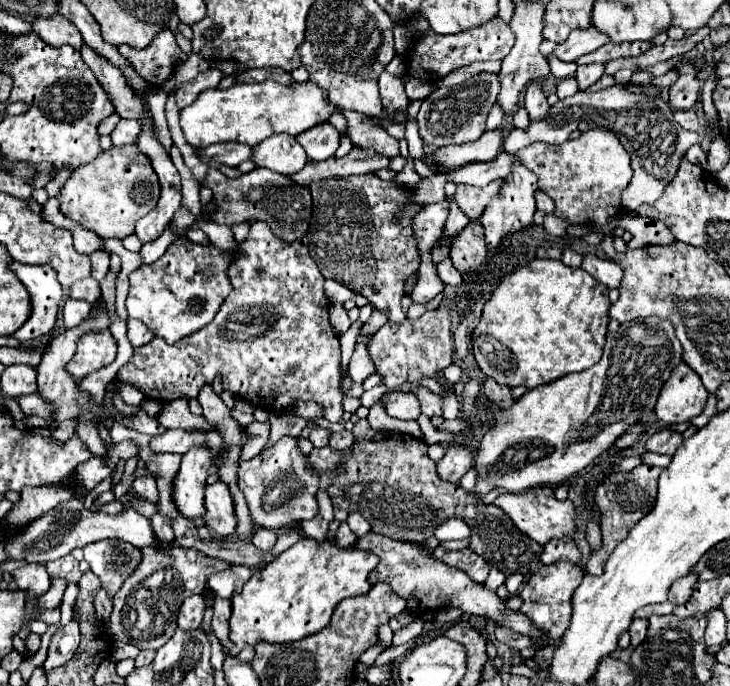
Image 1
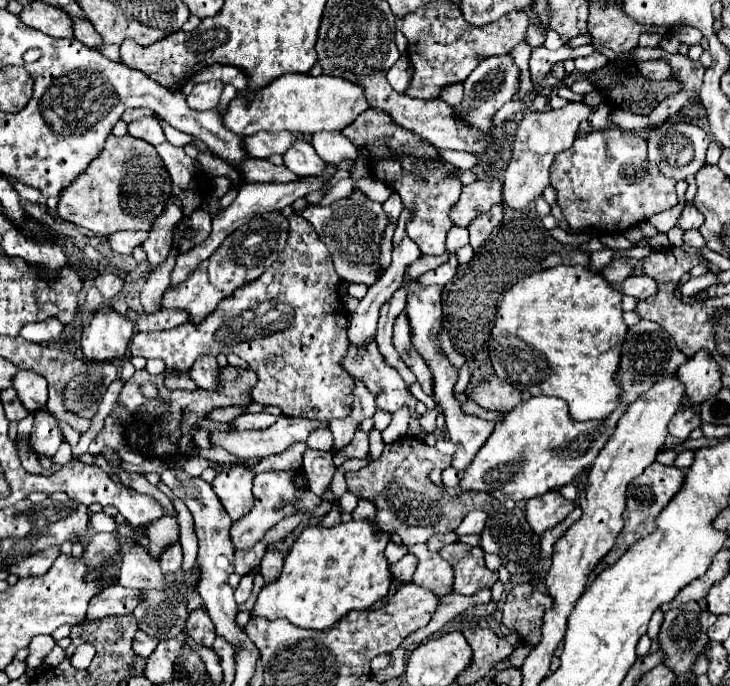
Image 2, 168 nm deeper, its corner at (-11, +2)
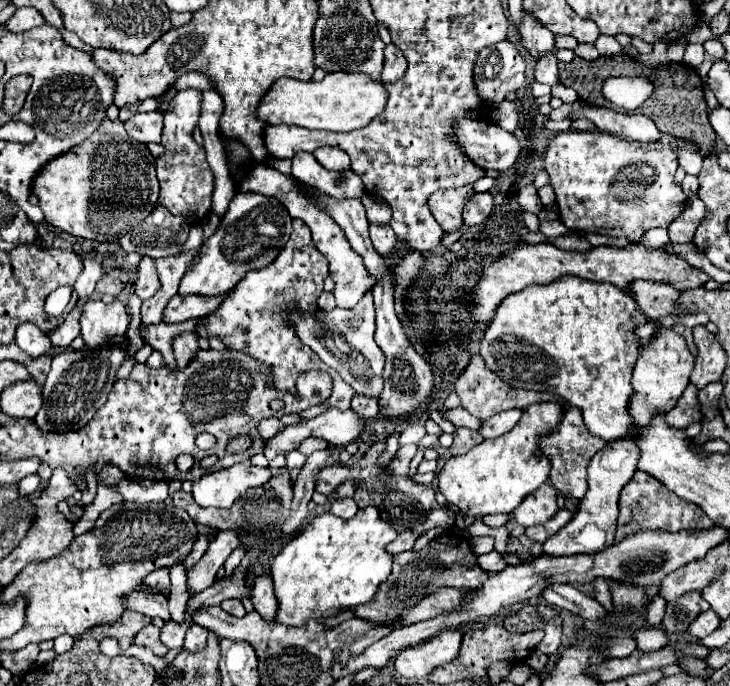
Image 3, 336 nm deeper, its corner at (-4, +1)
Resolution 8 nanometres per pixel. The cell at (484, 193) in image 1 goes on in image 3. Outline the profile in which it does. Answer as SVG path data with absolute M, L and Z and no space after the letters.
M462 186L454 190L438 190L428 198L430 212L444 232L456 232L464 226L462 208L472 196L472 186Z

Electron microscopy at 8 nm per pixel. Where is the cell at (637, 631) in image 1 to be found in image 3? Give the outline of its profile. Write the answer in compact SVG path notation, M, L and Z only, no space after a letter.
M656 596L656 598L652 600L652 604L648 606L648 612L646 612L646 622L648 622L650 628L658 628L658 626L660 626L660 622L662 622L662 618L664 618L664 608L666 608L664 598L660 600L660 596Z

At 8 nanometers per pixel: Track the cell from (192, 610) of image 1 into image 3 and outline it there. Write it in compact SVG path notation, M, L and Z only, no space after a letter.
M192 624L192 628L188 628L186 632L186 644L184 648L190 650L190 652L196 652L200 648L206 646L206 636L208 636L208 630L200 624Z

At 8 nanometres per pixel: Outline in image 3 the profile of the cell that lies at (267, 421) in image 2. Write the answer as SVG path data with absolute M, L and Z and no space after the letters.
M266 418L266 420L260 420L260 424L258 424L258 432L264 440L272 438L282 428L284 428L284 424L278 418Z

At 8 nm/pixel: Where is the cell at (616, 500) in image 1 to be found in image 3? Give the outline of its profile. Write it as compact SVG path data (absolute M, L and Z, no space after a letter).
M636 472L634 478L620 492L620 518L616 530L616 544L636 532L642 530L662 530L662 532L678 532L678 530L702 530L714 526L714 522L698 508L686 500L680 500L674 492L668 492L664 484L652 480L648 472Z

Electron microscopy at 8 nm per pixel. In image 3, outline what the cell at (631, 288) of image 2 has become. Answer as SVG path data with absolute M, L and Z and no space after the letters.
M634 280L632 284L628 284L626 292L648 318L670 318L670 322L676 322L676 316L680 312L674 308L674 302L680 296L680 292L676 292L670 284Z

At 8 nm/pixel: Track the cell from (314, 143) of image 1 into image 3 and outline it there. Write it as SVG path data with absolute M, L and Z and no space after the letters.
M334 146L316 148L314 158L328 170L348 170L350 168L348 154L344 154L340 148L334 148Z

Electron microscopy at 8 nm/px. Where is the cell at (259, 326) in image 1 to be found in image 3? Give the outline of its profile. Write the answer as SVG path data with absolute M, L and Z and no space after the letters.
M294 220L292 228L292 236L282 248L280 256L268 268L248 272L248 276L244 276L244 280L240 280L240 284L236 284L236 288L228 292L228 296L218 304L214 312L200 318L194 334L198 338L218 336L226 344L226 348L244 352L260 360L262 364L268 364L272 368L276 388L284 392L296 392L296 380L300 372L324 370L332 376L332 394L322 404L328 408L348 410L350 400L356 394L352 392L352 386L344 384L336 370L328 368L318 358L318 354L312 352L312 348L302 344L296 332L292 332L292 324L288 324L288 312L292 312L292 308L304 314L318 310L316 300L324 290L324 280L328 278L328 262L312 244L308 226L302 220Z

